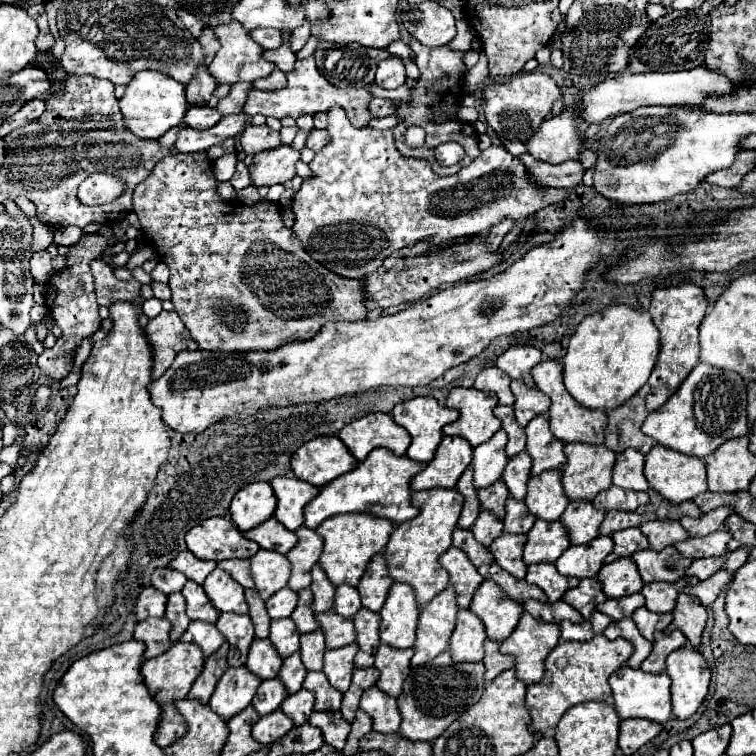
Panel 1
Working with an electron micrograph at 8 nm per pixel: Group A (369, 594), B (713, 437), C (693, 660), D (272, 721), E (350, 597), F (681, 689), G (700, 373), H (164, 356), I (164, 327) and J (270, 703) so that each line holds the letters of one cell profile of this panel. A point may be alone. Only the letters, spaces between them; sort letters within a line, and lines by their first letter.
A
B G
C F
D
E
H I
J

